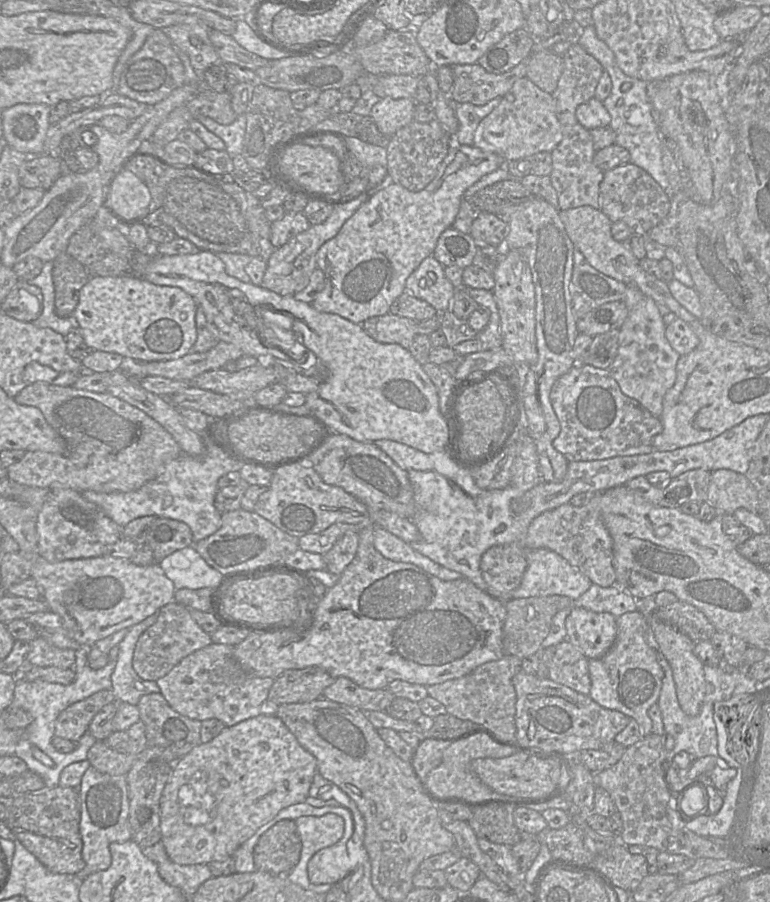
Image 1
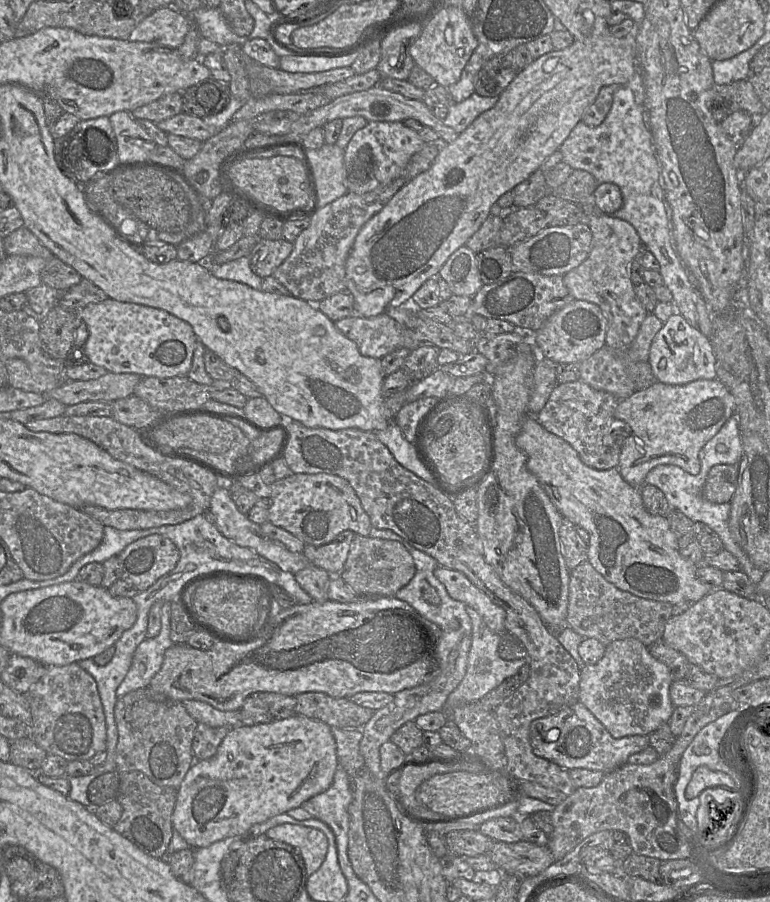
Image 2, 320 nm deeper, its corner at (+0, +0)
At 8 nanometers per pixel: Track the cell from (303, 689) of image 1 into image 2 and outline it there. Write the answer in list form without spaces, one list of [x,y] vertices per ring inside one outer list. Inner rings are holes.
[[[274,692],[253,693],[240,709],[240,725],[253,726],[289,718],[296,714],[296,704],[296,696]]]

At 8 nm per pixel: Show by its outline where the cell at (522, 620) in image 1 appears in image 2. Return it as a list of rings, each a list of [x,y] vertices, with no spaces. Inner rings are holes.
[[[588,562],[570,572],[567,626],[583,638],[595,638],[605,647],[617,640],[635,638],[650,647],[662,640],[673,605],[635,596],[608,582]]]

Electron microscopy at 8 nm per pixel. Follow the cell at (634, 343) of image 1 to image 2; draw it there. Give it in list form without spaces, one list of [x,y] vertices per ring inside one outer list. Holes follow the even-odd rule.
[[[562,185],[551,193],[580,205],[592,232],[592,248],[589,256],[578,267],[563,275],[563,282],[575,300],[588,301],[601,308],[608,320],[606,346],[617,353],[622,353],[621,363],[635,383],[636,390],[644,390],[656,381],[649,361],[632,362],[623,353],[636,338],[641,323],[648,315],[637,298],[635,285],[631,281],[632,261],[643,248],[641,238],[627,221],[603,213],[596,206],[593,194],[590,197],[573,197],[562,191]]]

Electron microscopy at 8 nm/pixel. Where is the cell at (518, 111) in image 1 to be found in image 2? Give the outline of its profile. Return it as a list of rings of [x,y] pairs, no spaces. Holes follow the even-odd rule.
[[[376,85],[368,90],[343,95],[324,106],[300,115],[299,119],[292,124],[287,134],[288,139],[281,141],[303,144],[303,138],[312,129],[324,127],[328,122],[335,119],[343,120],[354,116],[361,116],[368,122],[403,122],[407,118],[415,118],[420,120],[425,126],[435,130],[440,137],[441,144],[452,143],[459,136],[453,128],[445,125],[443,120],[438,119],[422,100],[408,99],[399,93],[389,91]]]

